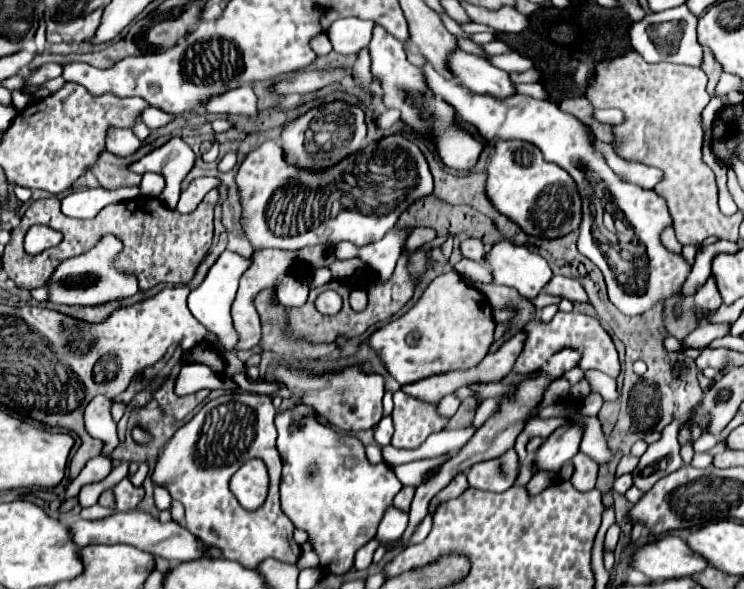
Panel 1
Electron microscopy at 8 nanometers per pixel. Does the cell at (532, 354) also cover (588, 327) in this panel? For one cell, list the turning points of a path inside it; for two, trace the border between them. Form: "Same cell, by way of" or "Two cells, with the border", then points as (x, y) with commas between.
Same cell, by way of (563, 333)

